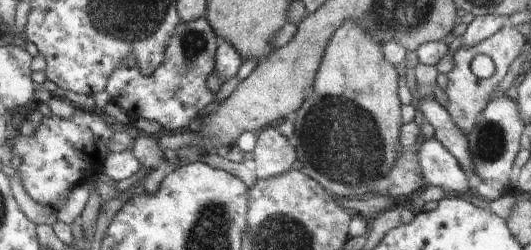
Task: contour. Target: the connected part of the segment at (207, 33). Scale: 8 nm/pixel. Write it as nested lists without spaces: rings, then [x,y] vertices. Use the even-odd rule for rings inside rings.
[[[199,18],[191,22],[179,22],[175,32],[171,34],[167,46],[165,46],[162,64],[155,69],[153,74],[143,76],[137,67],[136,58],[133,54],[125,60],[119,61],[117,70],[107,78],[106,90],[109,93],[110,101],[115,106],[121,106],[126,114],[133,114],[137,118],[155,120],[167,130],[184,132],[193,119],[204,117],[214,106],[216,94],[211,93],[208,89],[207,76],[214,71],[215,53],[217,51],[217,34],[206,18]]]

